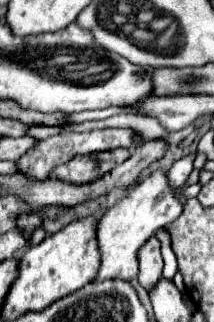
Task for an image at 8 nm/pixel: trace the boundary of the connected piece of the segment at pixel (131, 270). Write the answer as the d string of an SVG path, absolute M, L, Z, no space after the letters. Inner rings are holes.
M156 171L154 175L144 179L140 185L134 185L122 201L118 201L112 209L106 211L106 215L100 219L96 227L100 269L94 283L106 281L106 279L118 279L118 277L124 281L130 281L138 277L138 249L148 241L148 237L156 229L174 223L182 211L183 205L168 187L168 179L164 171Z

